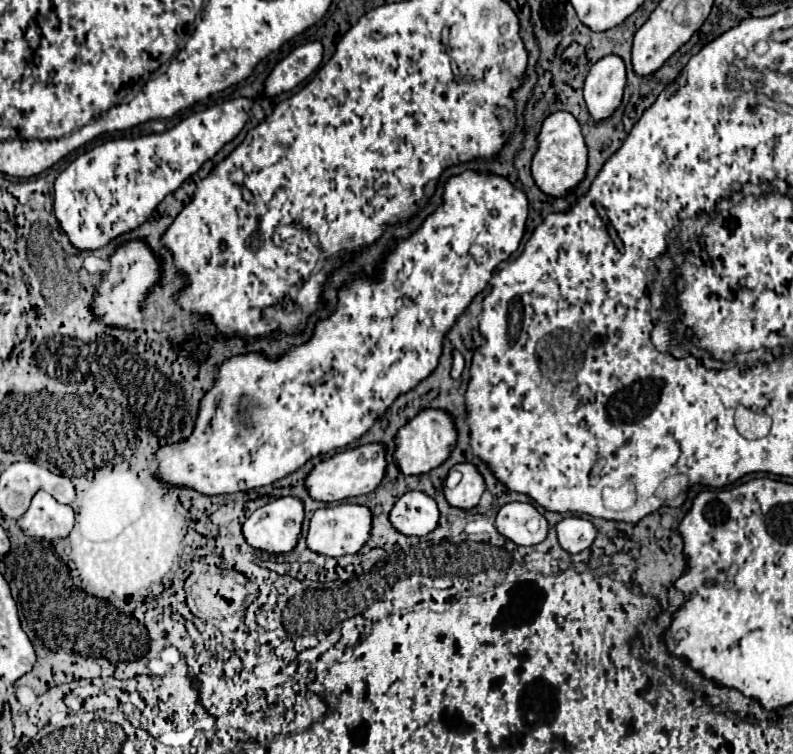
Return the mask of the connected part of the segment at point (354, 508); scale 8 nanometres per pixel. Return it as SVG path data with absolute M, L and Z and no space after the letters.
M336 504L314 512L308 530L308 548L322 556L356 554L372 536L372 512L362 504Z

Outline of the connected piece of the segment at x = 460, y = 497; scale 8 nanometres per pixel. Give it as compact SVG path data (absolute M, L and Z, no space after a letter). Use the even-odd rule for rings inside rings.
M470 462L456 464L454 470L462 472L462 480L456 488L444 488L444 494L446 494L446 500L450 502L450 506L464 508L464 510L470 510L470 508L478 506L478 500L480 500L482 492L486 490L484 476Z

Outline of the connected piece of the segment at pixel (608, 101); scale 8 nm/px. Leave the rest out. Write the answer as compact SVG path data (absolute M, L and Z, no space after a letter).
M610 54L598 60L586 78L584 100L590 118L598 124L610 118L622 104L622 92L626 84L626 68L622 58Z

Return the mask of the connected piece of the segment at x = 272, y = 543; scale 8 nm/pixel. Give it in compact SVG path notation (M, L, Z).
M294 496L278 498L262 508L258 508L246 522L244 522L244 538L252 548L266 550L272 554L286 554L292 552L300 540L304 524L304 502Z

